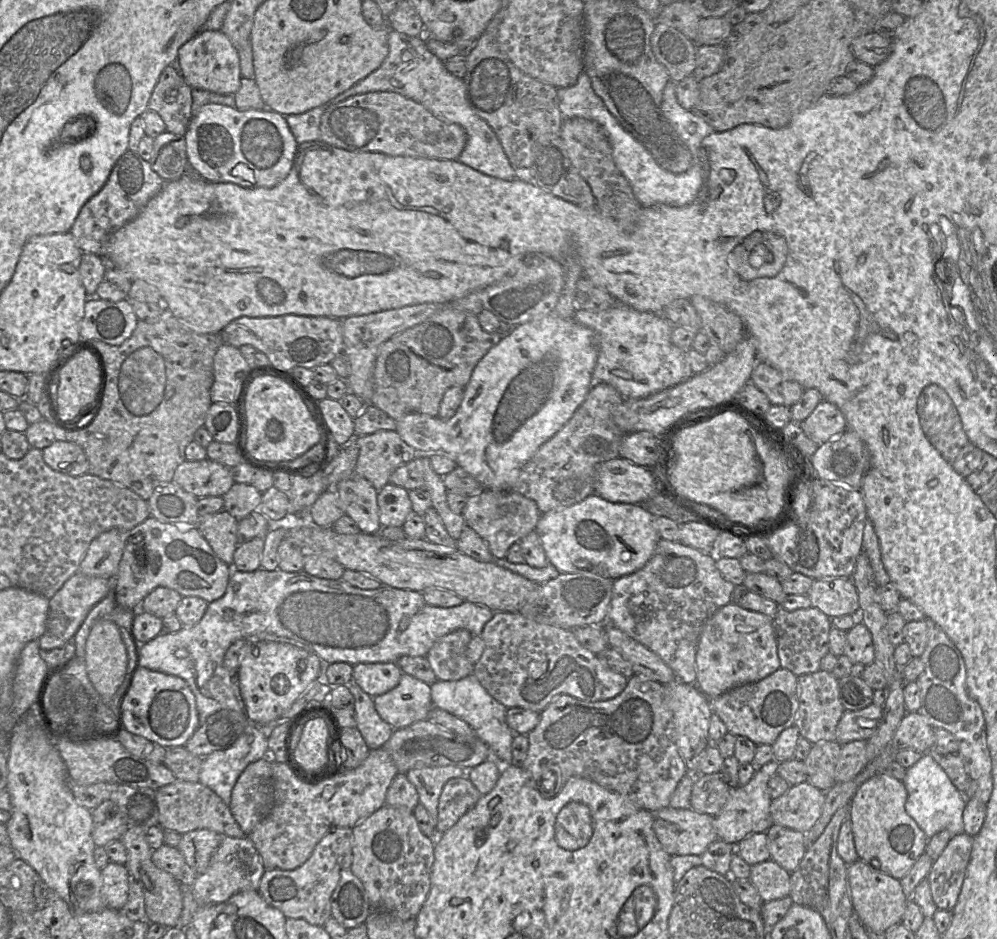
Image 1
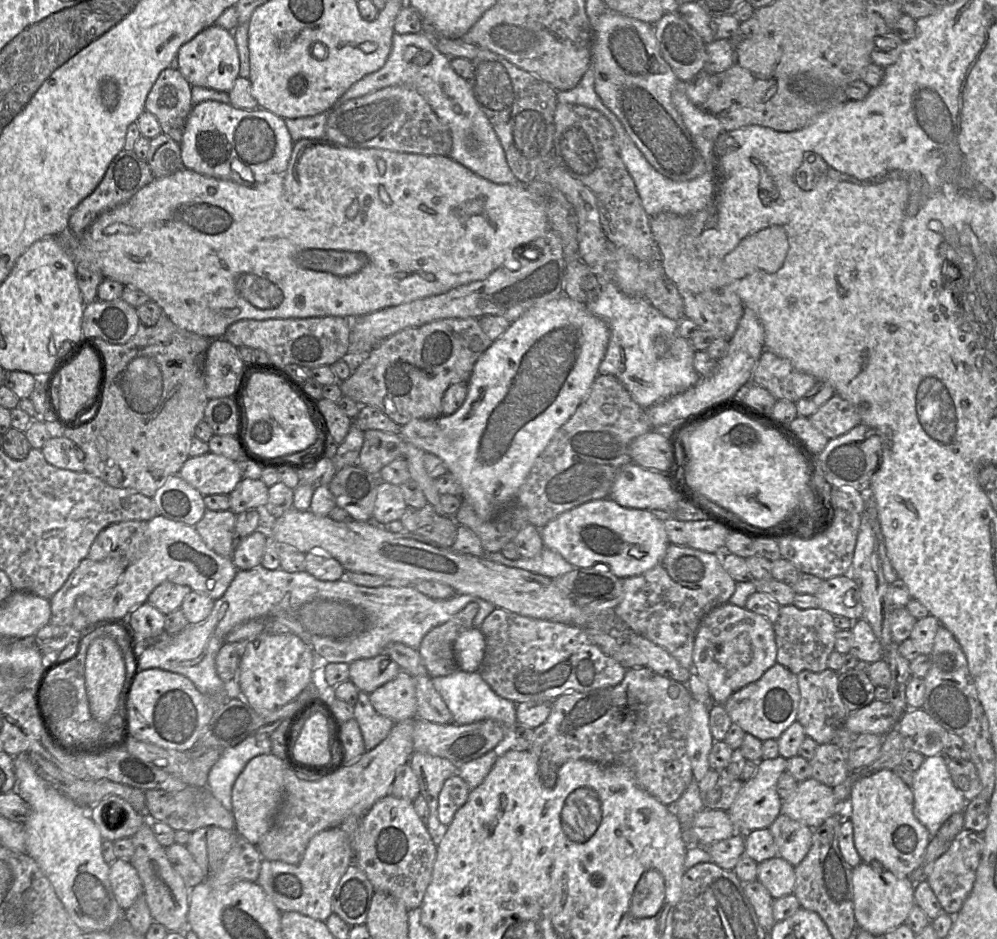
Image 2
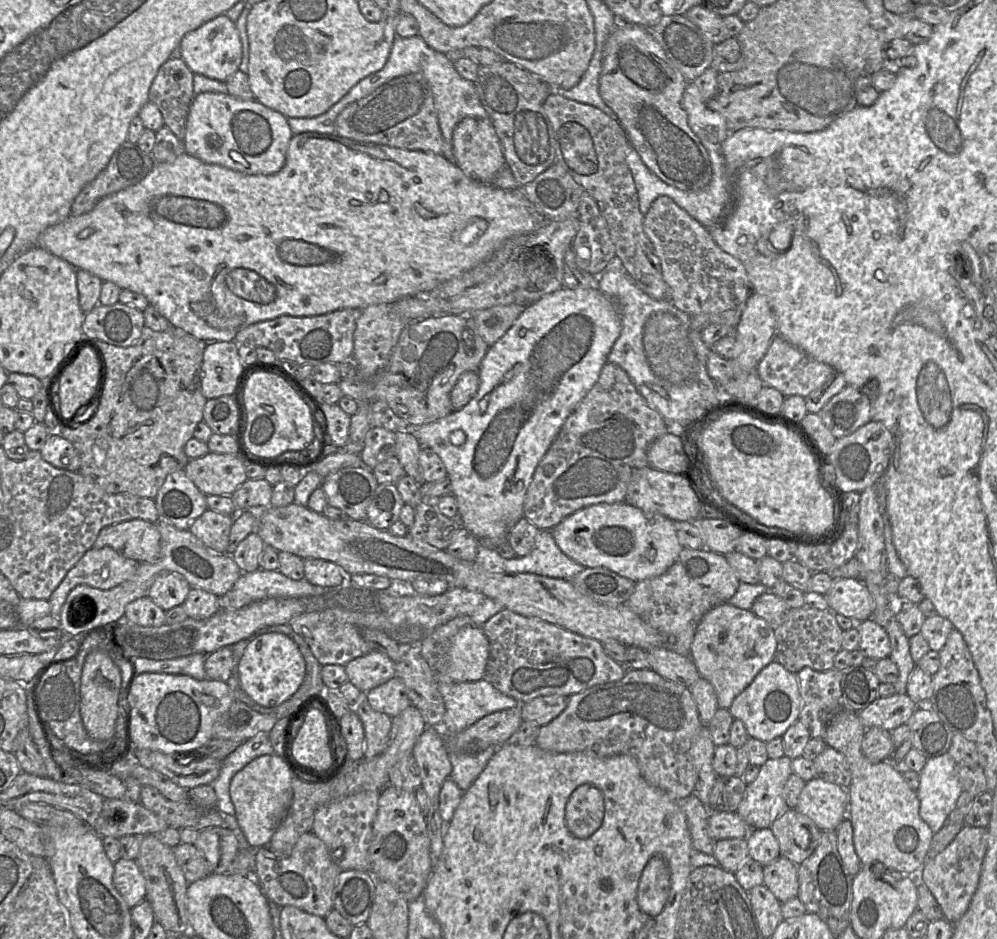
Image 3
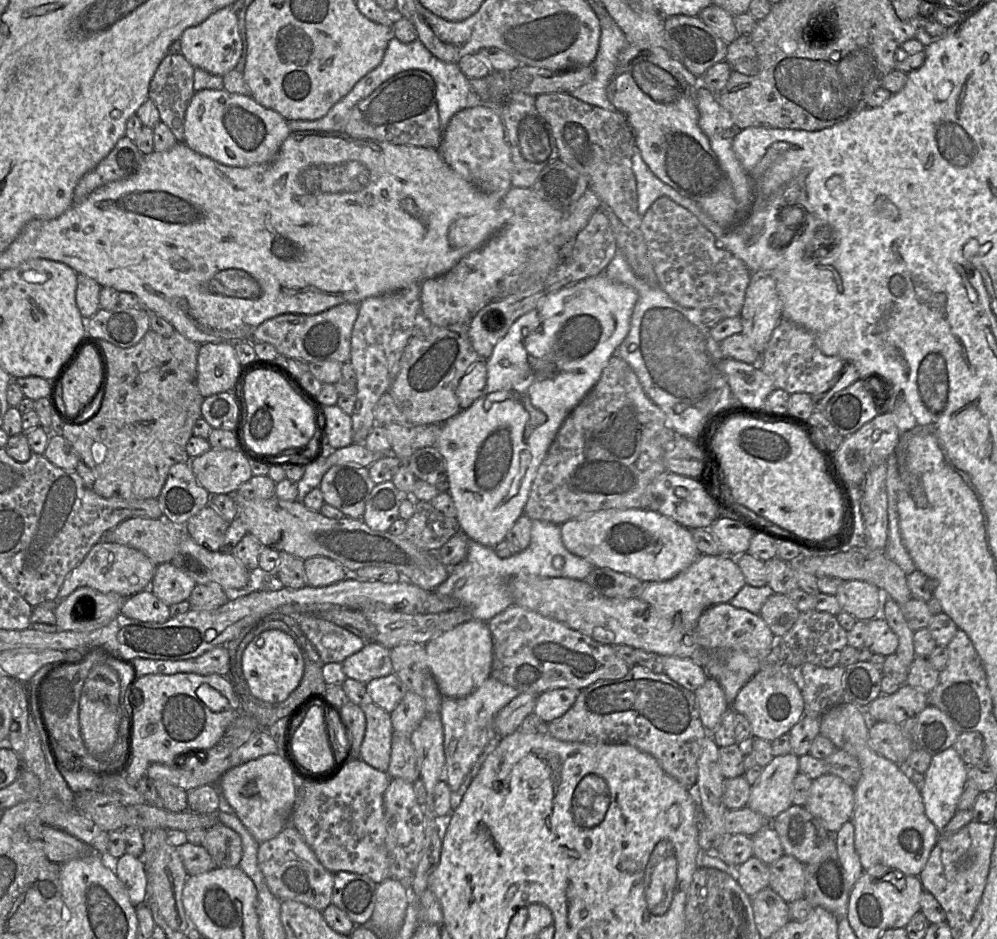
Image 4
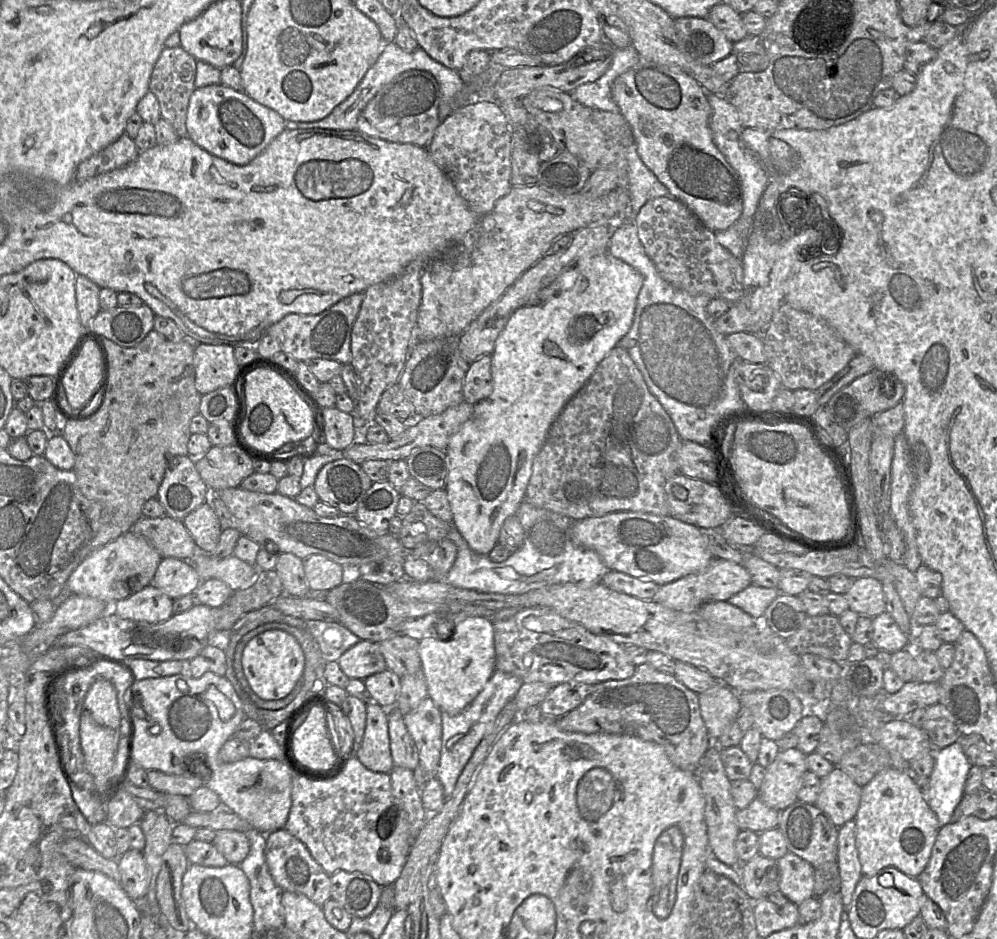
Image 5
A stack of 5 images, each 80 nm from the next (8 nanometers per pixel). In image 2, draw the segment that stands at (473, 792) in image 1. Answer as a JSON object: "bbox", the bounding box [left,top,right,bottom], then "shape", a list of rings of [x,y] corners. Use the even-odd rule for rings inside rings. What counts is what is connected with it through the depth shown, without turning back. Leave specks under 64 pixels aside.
{"bbox":[438,775,471,825],"shape":[[[458,775],[445,780],[438,797],[438,818],[443,825],[449,825],[457,810],[468,799],[471,789]]]}

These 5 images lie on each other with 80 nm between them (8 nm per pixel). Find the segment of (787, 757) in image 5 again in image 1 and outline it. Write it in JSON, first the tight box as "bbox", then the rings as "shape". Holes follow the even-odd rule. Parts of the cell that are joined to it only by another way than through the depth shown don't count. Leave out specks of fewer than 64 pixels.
{"bbox":[712,760,779,846],"shape":[[[771,760],[759,767],[747,784],[739,785],[731,790],[724,807],[712,819],[713,828],[717,833],[718,840],[736,846],[742,839],[751,834],[767,832],[773,824],[770,815],[772,799],[767,792],[767,783],[772,776],[777,775],[778,765],[779,762]]]}

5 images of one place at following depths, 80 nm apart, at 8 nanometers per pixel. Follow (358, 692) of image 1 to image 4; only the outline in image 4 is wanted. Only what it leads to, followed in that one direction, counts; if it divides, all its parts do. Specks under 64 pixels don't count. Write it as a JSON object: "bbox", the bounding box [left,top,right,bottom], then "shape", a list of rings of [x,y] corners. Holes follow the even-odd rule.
{"bbox":[359,701,393,771],"shape":[[[372,701],[359,704],[366,718],[360,759],[371,767],[387,771],[390,763],[393,727],[391,714]]]}

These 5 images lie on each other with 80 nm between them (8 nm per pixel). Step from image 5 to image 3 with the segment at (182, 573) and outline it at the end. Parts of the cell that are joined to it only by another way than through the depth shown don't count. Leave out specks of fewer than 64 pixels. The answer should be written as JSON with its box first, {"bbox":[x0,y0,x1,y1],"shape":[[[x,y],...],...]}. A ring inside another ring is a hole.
{"bbox":[148,572,191,611],"shape":[[[174,572],[162,573],[151,585],[148,596],[164,611],[183,605],[191,590],[189,582]]]}

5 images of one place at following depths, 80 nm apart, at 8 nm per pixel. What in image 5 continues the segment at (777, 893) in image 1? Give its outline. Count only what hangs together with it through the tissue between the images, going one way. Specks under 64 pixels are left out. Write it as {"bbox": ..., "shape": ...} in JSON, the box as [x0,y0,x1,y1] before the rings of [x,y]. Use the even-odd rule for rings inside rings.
{"bbox":[776,851,815,905],"shape":[[[789,851],[776,861],[778,891],[796,905],[814,896],[815,868],[810,863]]]}

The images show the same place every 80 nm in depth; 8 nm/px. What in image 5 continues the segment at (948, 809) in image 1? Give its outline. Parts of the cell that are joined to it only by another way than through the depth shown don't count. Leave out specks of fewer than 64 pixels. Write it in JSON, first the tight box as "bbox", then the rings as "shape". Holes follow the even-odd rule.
{"bbox":[925,742,972,827],"shape":[[[959,742],[932,753],[935,765],[929,775],[925,798],[942,827],[950,823],[956,806],[965,795],[964,785],[972,764]]]}

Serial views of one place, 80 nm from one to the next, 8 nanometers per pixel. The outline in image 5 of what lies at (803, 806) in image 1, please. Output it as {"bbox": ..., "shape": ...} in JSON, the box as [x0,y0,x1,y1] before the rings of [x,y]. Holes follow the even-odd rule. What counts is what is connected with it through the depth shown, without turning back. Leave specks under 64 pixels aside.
{"bbox":[814,768,861,827],"shape":[[[840,768],[821,778],[820,791],[814,805],[822,810],[836,827],[853,820],[856,816],[861,789],[854,780]]]}

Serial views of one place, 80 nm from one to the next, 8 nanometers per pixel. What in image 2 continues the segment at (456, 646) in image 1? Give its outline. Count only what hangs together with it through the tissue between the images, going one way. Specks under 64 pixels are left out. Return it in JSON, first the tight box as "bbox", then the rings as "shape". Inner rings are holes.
{"bbox":[417,603,478,678],"shape":[[[469,603],[447,622],[431,629],[417,650],[431,678],[447,676],[459,670],[453,645],[464,631],[474,627],[473,618],[478,612],[476,603]]]}

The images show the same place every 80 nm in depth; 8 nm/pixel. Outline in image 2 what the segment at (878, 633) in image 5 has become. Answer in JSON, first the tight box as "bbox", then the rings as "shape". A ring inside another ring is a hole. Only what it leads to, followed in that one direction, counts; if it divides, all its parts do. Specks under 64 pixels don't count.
{"bbox":[848,619,885,663],"shape":[[[859,619],[855,621],[851,630],[854,640],[848,653],[851,653],[858,660],[869,663],[884,658],[885,651],[866,620]]]}

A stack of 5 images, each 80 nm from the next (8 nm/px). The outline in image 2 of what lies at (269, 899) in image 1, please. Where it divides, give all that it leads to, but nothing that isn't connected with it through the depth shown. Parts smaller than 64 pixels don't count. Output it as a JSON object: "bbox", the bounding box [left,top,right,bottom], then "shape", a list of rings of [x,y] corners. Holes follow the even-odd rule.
{"bbox":[257,827,352,921],"shape":[[[333,827],[311,838],[297,864],[263,859],[257,883],[279,911],[295,911],[325,921],[332,913],[332,896],[337,884],[352,862],[350,837],[340,827]]]}

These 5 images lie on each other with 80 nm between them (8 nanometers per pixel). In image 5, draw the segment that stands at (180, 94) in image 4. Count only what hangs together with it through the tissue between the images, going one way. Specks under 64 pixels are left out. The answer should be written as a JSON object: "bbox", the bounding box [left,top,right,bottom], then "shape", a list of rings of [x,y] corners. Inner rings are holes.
{"bbox":[150,46,197,138],"shape":[[[181,46],[175,48],[164,47],[157,60],[150,78],[150,91],[156,96],[160,115],[169,122],[180,138],[187,136],[187,112],[190,97],[195,87],[197,60]]]}

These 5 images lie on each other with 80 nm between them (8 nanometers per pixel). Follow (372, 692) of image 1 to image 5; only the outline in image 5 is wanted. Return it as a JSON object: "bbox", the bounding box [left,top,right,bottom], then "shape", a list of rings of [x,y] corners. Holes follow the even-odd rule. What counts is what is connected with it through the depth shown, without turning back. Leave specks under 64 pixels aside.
{"bbox":[337,640,387,680],"shape":[[[366,640],[347,649],[337,662],[348,678],[361,680],[387,669],[379,643]]]}

